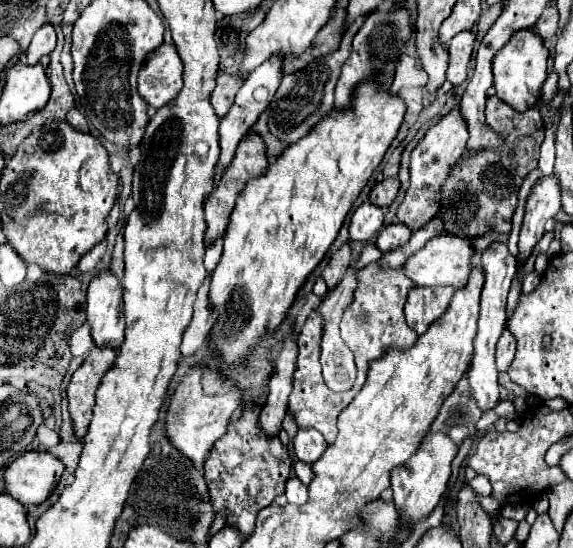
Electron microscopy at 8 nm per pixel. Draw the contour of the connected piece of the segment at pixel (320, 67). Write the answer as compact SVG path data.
M365 16L357 18L351 24L351 28L343 34L341 44L335 50L335 54L319 56L319 58L315 58L315 62L311 62L311 66L305 66L303 70L299 70L295 74L283 76L283 82L279 84L279 88L275 92L275 96L271 100L271 106L267 108L267 114L269 114L269 122L267 122L269 124L269 132L275 138L279 138L285 144L293 144L299 138L303 138L325 114L329 114L335 108L335 104L333 104L333 90L335 90L335 84L339 80L341 66L349 58L351 40L357 34L357 30L363 26L363 22L365 22Z

